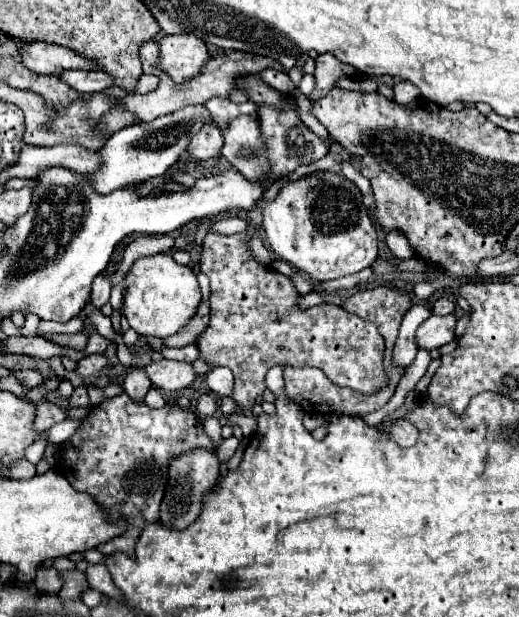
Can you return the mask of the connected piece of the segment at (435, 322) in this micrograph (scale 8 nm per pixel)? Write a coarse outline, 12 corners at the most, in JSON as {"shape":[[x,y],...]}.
{"shape":[[454,314],[428,318],[416,330],[418,348],[454,340]]}

